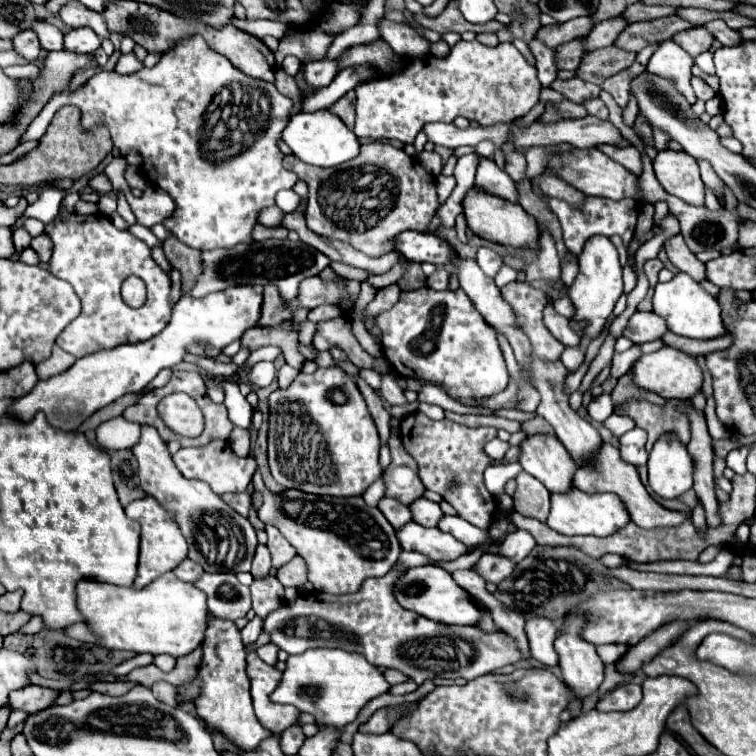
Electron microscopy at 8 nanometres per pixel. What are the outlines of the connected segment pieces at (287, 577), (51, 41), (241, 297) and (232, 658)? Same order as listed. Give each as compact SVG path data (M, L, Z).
M294 556L288 564L284 564L282 568L278 568L276 578L284 586L300 586L300 584L306 582L306 574L308 574L308 568L302 562L302 556Z
M36 20L32 24L32 30L38 34L40 44L42 44L44 50L52 52L52 50L62 50L64 48L64 34L56 26L52 26L44 20Z
M247 284L230 286L202 298L182 296L174 306L172 320L160 334L142 342L120 344L110 350L100 350L76 360L74 366L70 366L66 372L56 374L48 380L40 380L30 394L14 400L8 412L18 416L20 420L32 420L34 414L42 410L46 412L46 418L52 426L62 430L76 430L96 410L104 408L106 404L114 402L124 394L140 392L142 388L146 388L162 368L180 364L188 354L190 344L224 348L230 342L238 340L246 328L256 326L263 291L262 285Z
M214 618L208 622L206 638L204 638L204 658L200 666L202 692L196 698L196 712L206 722L210 730L218 730L226 740L242 750L256 750L262 740L270 738L272 732L262 728L258 722L252 700L250 700L250 682L246 680L246 652L240 640L240 630L230 620Z

